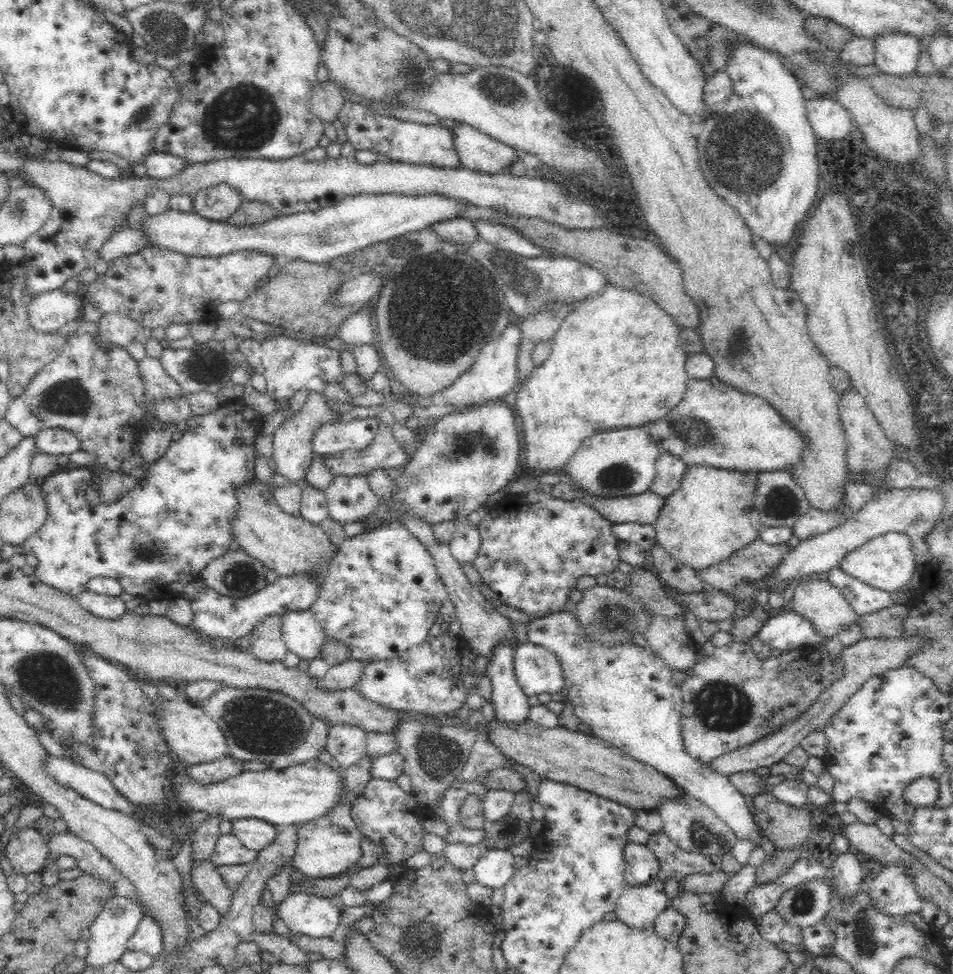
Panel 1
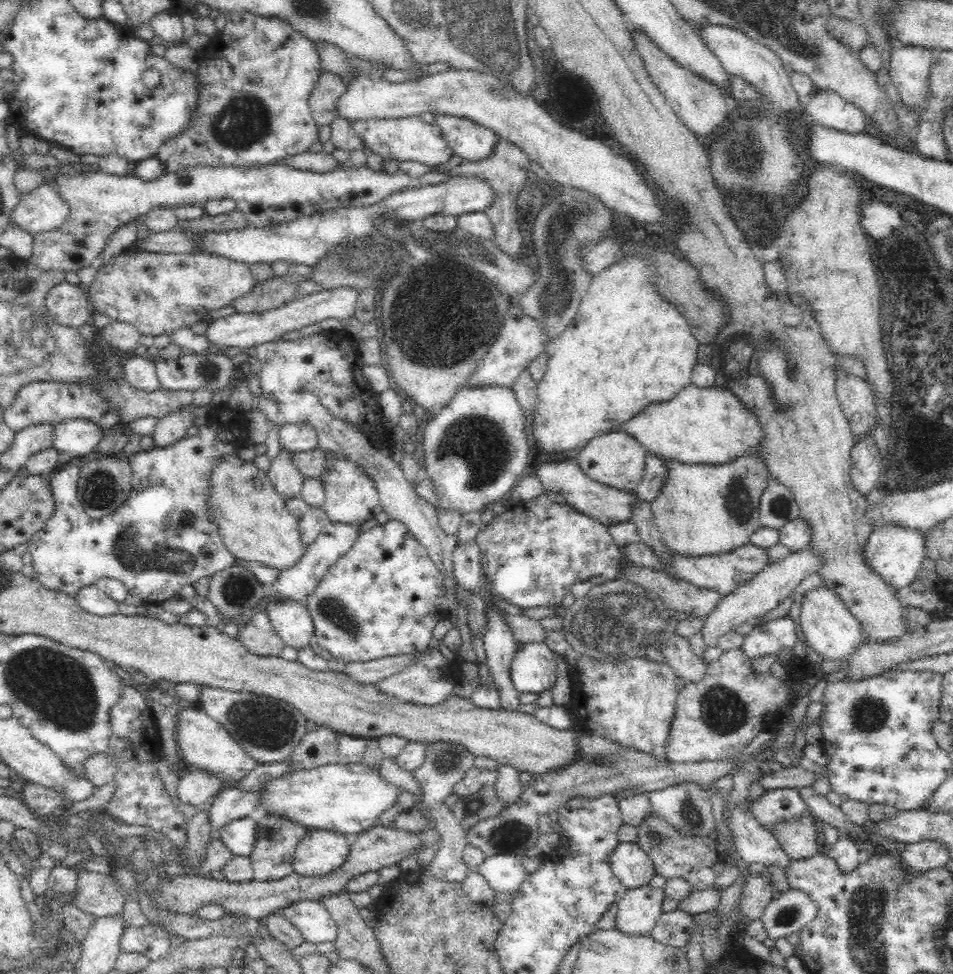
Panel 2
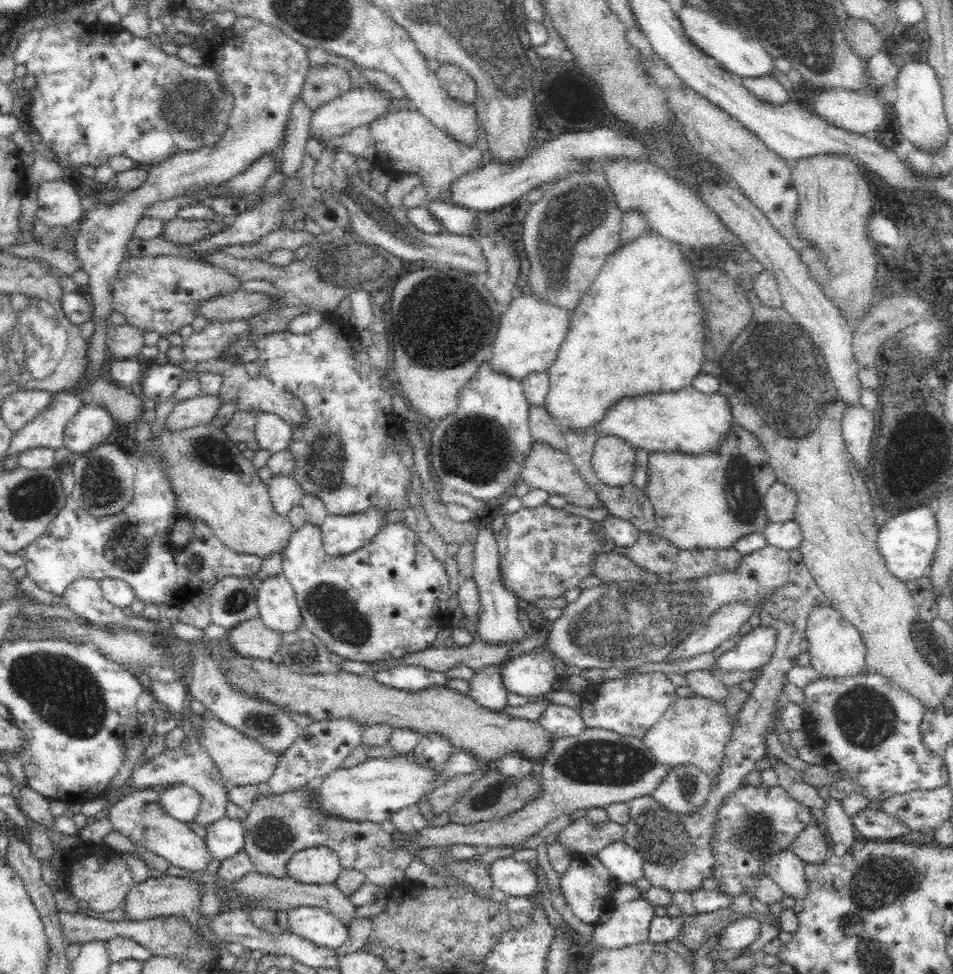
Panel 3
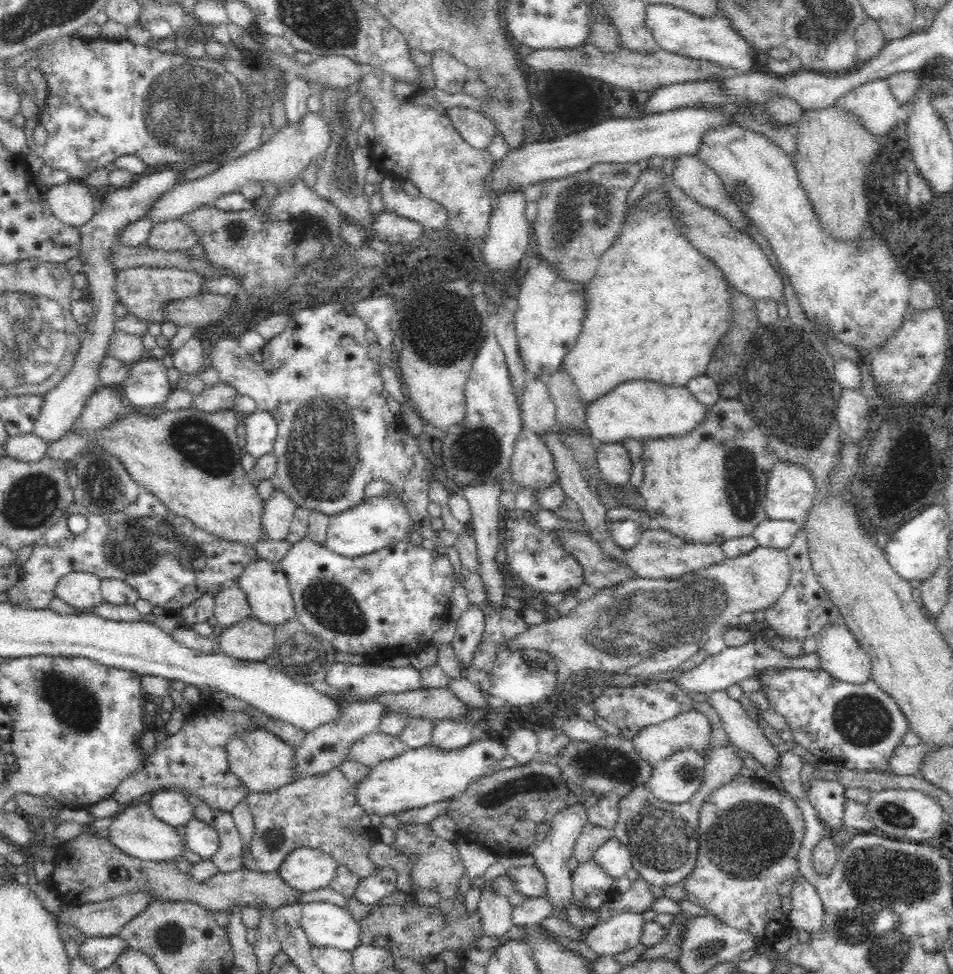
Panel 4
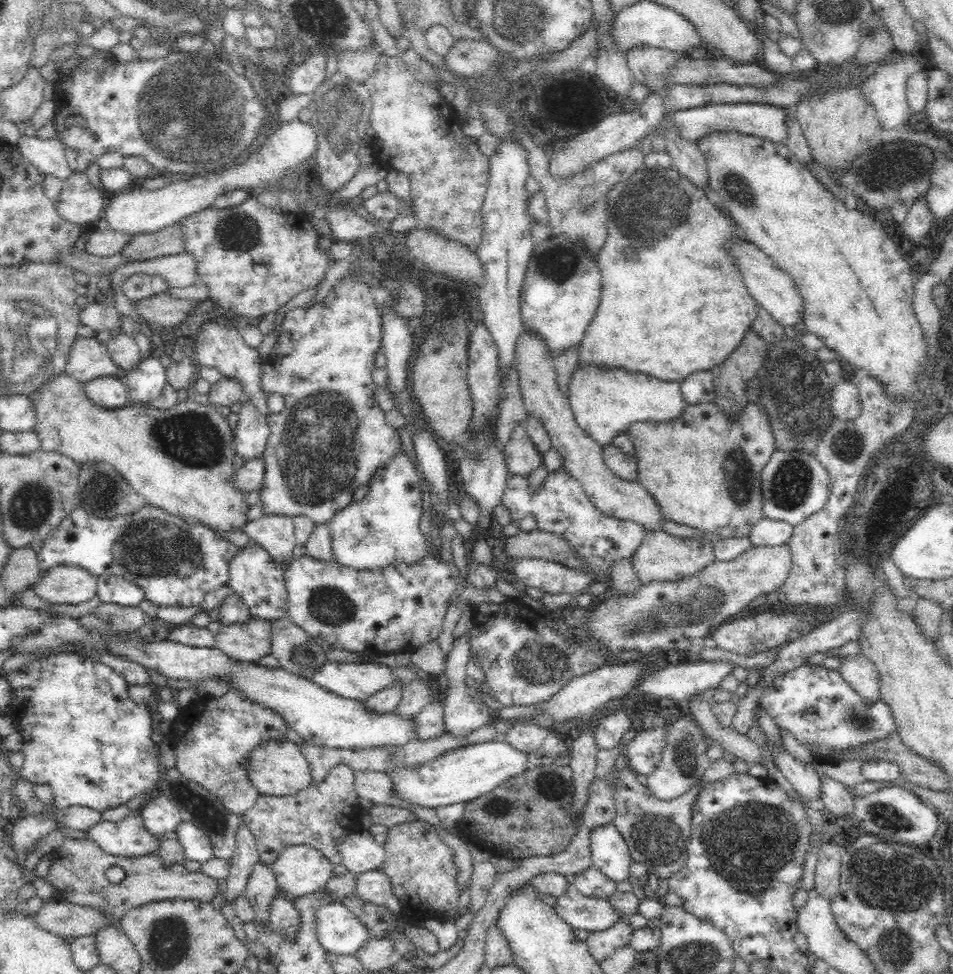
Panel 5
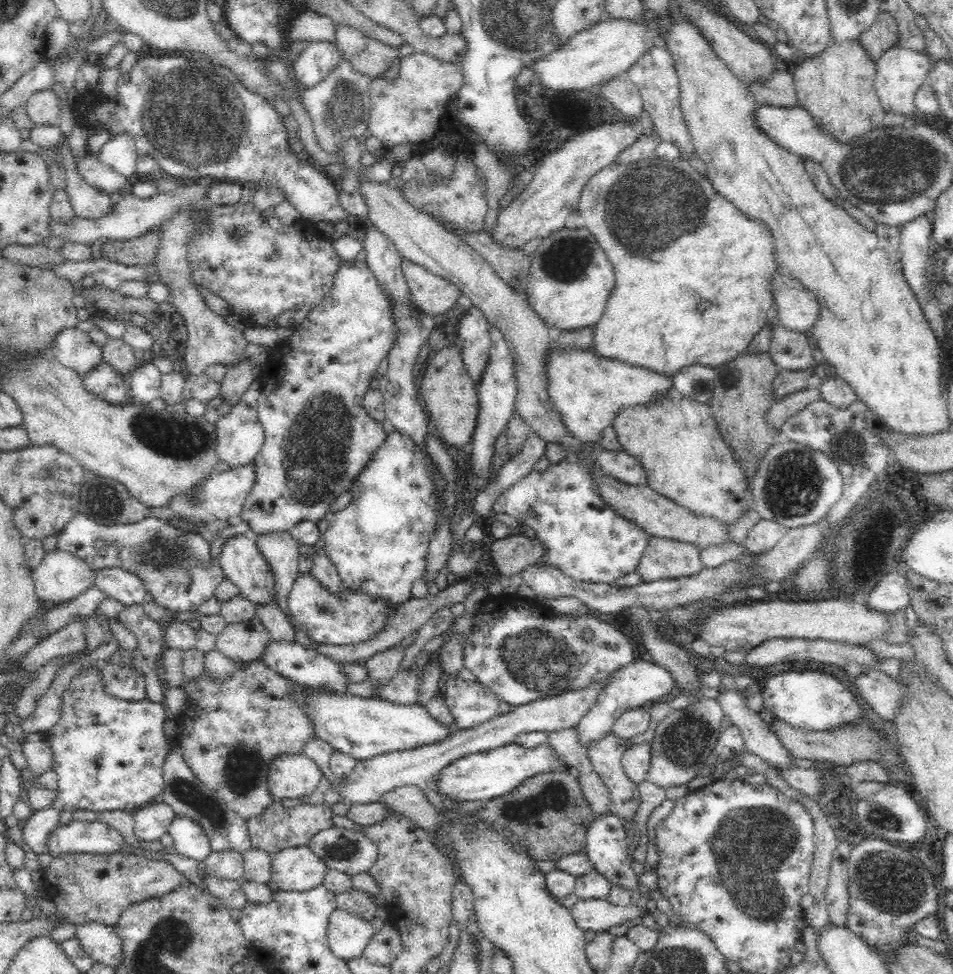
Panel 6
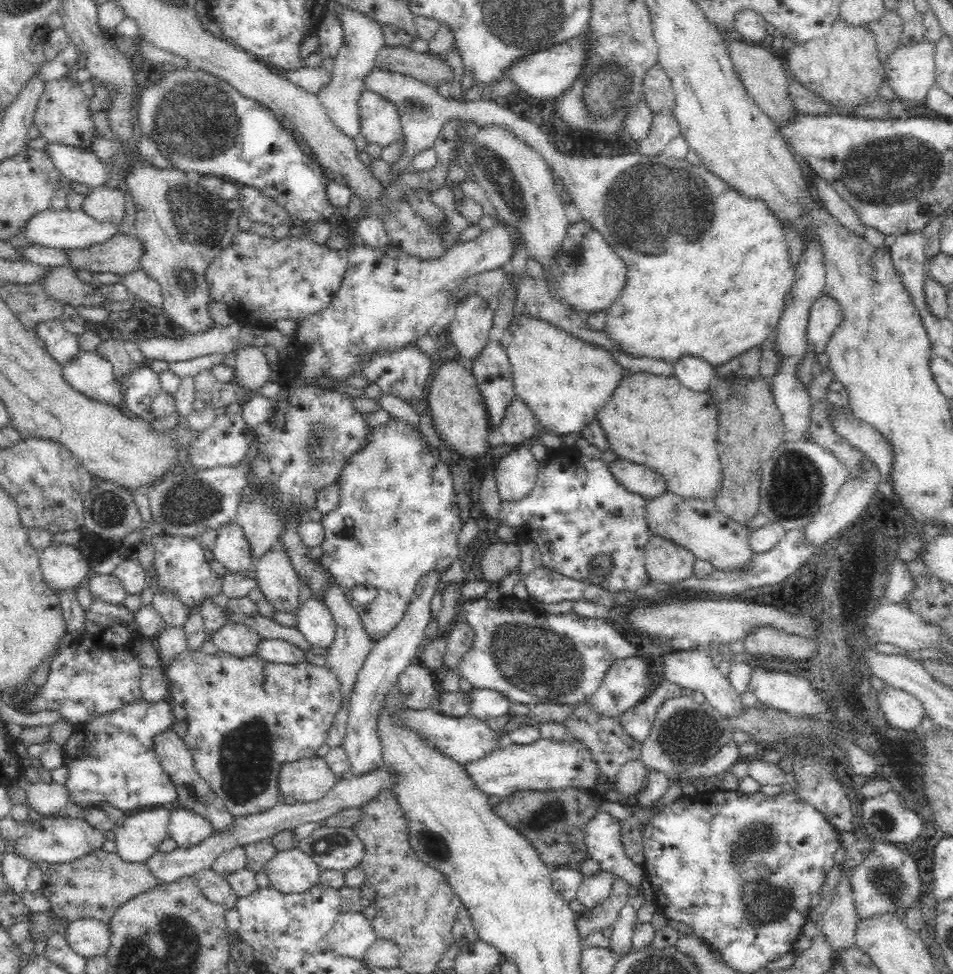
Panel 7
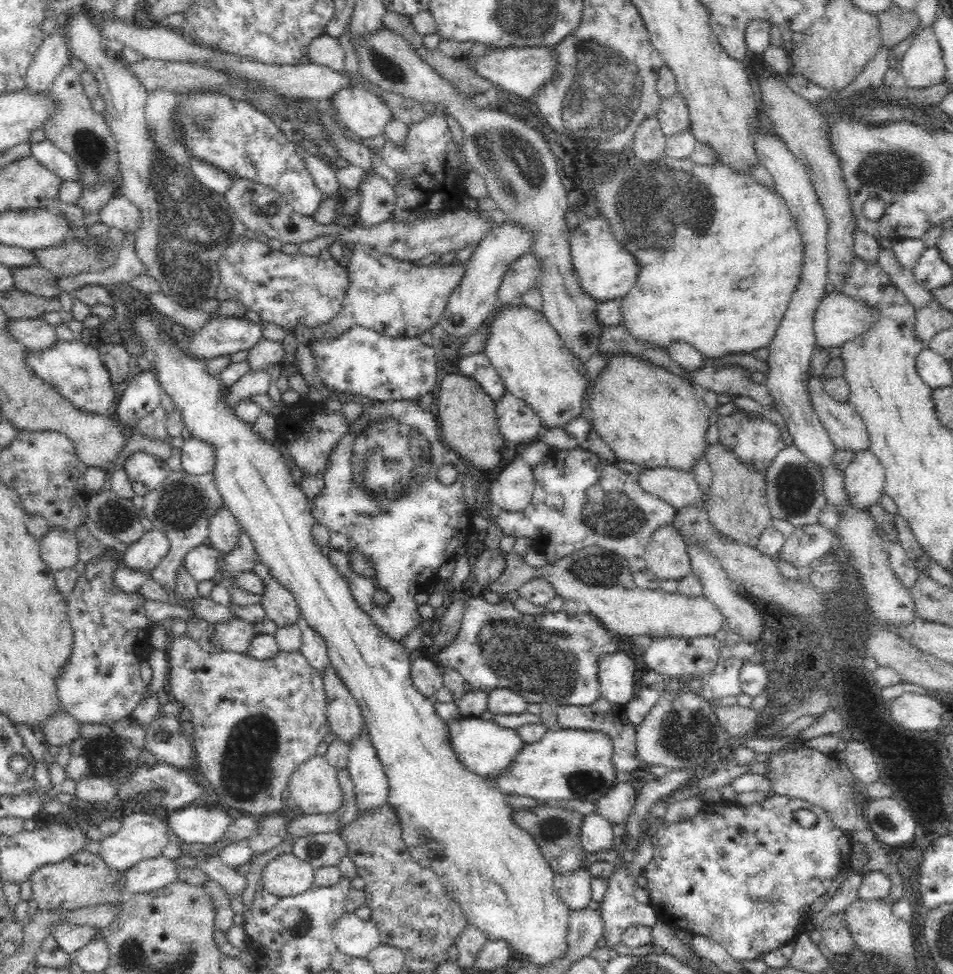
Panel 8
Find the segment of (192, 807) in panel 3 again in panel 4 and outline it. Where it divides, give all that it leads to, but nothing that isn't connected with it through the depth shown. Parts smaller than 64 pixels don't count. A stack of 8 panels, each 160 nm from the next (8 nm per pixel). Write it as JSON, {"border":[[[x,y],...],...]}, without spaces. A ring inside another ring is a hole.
{"border":[[[158,790],[150,798],[148,805],[156,819],[162,820],[173,828],[184,826],[193,819],[192,807],[188,805],[186,797],[176,790]]]}

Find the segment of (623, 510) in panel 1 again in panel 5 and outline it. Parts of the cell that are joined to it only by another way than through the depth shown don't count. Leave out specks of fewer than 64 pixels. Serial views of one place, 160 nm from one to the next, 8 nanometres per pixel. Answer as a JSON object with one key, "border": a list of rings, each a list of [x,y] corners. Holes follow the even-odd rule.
{"border":[[[525,419],[516,426],[502,450],[508,472],[514,475],[529,476],[534,468],[543,464],[543,456],[528,437],[527,424],[528,419]]]}

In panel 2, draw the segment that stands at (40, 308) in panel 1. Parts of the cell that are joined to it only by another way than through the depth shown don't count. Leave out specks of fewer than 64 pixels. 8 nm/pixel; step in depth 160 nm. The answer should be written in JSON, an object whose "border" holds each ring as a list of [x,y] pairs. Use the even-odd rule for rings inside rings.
{"border":[[[62,281],[48,291],[45,312],[58,326],[78,328],[87,324],[91,313],[85,288]]]}

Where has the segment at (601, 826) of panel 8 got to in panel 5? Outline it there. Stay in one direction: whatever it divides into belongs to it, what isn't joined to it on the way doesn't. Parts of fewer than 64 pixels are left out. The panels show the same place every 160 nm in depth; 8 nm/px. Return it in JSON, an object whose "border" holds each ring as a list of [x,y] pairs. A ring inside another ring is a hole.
{"border":[[[614,822],[592,829],[589,840],[592,866],[616,883],[628,881],[631,853]]]}

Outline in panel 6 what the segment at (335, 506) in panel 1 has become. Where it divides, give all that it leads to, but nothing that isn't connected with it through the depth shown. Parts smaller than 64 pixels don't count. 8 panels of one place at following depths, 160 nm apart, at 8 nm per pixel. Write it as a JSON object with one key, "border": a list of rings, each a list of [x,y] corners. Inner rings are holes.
{"border":[[[363,256],[343,261],[339,271],[335,274],[333,287],[328,293],[328,296],[325,296],[314,308],[310,308],[306,317],[294,329],[289,340],[284,342],[280,348],[273,350],[270,355],[270,360],[262,365],[263,371],[260,380],[262,380],[264,390],[262,390],[262,394],[258,397],[257,418],[264,430],[264,442],[260,452],[258,452],[252,462],[257,472],[256,479],[240,514],[242,522],[248,524],[249,534],[253,539],[268,533],[289,531],[302,521],[317,522],[320,518],[329,514],[330,504],[342,492],[349,492],[353,488],[355,479],[362,472],[362,468],[366,466],[366,462],[374,456],[376,450],[378,450],[378,446],[386,440],[387,433],[384,431],[381,422],[373,420],[368,416],[362,407],[362,402],[364,401],[366,392],[370,389],[372,376],[377,372],[384,358],[388,358],[392,346],[398,342],[398,336],[400,336],[397,331],[397,326],[395,326],[395,316],[393,316],[393,312],[391,311],[392,307],[393,304],[391,304],[389,296],[380,288],[374,273],[370,270]]]}

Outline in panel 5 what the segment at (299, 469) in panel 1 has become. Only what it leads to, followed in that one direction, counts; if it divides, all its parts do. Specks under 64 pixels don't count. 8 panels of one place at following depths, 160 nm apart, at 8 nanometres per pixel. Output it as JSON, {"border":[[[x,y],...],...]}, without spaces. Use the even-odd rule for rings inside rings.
{"border":[[[262,515],[255,521],[244,523],[238,530],[264,548],[282,568],[286,569],[293,560],[292,552],[297,545],[297,540],[292,517]]]}

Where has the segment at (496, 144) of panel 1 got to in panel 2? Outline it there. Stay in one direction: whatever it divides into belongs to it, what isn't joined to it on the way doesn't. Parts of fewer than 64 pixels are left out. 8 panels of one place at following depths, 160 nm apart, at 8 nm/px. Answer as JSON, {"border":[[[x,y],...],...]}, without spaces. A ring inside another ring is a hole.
{"border":[[[433,113],[433,122],[440,127],[448,147],[454,151],[454,155],[462,156],[464,161],[474,162],[474,160],[484,160],[492,150],[494,150],[497,138],[496,133],[489,128],[480,126],[478,123],[466,118],[465,116],[454,116],[453,114]]]}

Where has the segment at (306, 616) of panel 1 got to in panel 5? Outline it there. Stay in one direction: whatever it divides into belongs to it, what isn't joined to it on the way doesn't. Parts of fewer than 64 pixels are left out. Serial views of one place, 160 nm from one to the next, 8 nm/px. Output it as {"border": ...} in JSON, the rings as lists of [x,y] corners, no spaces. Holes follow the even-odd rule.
{"border":[[[250,540],[250,544],[244,544],[230,560],[227,585],[248,605],[251,616],[274,621],[287,614],[288,593],[284,584],[284,572],[285,569],[264,548]]]}

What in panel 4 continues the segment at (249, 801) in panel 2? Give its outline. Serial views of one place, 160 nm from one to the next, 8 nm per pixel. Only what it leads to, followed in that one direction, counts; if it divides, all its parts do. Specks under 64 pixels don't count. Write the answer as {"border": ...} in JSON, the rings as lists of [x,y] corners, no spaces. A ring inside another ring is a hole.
{"border":[[[375,697],[366,701],[346,700],[341,707],[341,715],[337,721],[323,724],[316,728],[315,731],[305,733],[300,748],[295,749],[295,778],[303,779],[314,776],[314,774],[324,774],[324,772],[332,770],[334,766],[341,765],[346,761],[346,754],[348,754],[352,742],[356,742],[362,736],[378,731],[385,712],[385,706],[379,700],[375,700]]]}

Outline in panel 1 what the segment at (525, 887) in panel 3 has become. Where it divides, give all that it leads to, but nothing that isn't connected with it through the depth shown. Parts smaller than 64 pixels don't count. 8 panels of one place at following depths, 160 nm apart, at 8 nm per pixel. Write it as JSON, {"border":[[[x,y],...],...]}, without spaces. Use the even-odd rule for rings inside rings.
{"border":[[[485,849],[473,868],[478,883],[502,890],[513,879],[516,870],[513,866],[513,858],[509,850]]]}

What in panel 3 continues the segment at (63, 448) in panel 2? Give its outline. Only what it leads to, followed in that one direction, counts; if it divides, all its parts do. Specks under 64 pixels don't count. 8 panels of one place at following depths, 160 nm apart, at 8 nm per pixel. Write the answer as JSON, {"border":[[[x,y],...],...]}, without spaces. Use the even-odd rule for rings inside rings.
{"border":[[[86,403],[65,430],[64,447],[69,448],[73,456],[88,452],[116,431],[114,422],[106,407]]]}

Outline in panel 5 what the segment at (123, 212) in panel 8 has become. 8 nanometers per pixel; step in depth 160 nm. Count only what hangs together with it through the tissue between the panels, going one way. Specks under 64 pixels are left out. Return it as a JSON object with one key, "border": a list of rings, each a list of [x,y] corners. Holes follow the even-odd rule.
{"border":[[[71,170],[70,176],[62,179],[62,184],[63,189],[55,207],[64,220],[77,225],[86,224],[99,220],[105,216],[104,210],[110,210],[110,196],[105,191],[96,188],[88,179],[86,173]]]}

